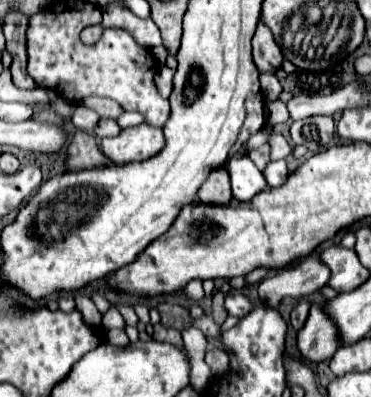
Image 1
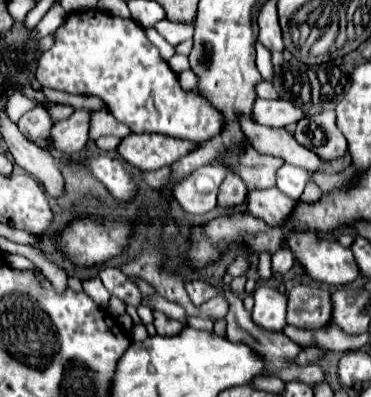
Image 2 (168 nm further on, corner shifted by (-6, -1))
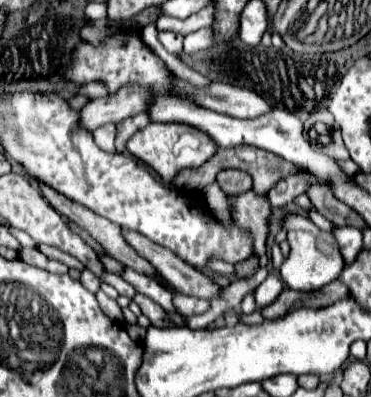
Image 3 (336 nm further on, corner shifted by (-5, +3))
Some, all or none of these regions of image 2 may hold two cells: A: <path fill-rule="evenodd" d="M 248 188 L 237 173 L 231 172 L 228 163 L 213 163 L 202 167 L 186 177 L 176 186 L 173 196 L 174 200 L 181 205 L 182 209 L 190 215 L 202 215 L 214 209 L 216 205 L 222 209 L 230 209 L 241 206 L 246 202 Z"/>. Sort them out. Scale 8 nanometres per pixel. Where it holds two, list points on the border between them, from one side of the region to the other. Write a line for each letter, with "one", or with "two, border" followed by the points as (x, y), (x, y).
A: two, border (230, 171), (218, 187), (217, 204)

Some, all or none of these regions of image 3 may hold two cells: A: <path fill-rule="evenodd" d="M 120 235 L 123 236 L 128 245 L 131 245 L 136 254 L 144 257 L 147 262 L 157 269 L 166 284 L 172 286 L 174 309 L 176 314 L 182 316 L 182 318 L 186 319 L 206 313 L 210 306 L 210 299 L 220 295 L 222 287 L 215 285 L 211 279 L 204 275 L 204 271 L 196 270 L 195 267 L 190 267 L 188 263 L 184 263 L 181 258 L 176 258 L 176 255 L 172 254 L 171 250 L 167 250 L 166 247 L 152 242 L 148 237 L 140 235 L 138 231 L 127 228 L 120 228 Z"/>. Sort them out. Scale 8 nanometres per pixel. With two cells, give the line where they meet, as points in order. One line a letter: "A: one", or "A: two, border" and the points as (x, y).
A: two, border (173, 291), (191, 295), (209, 300)

